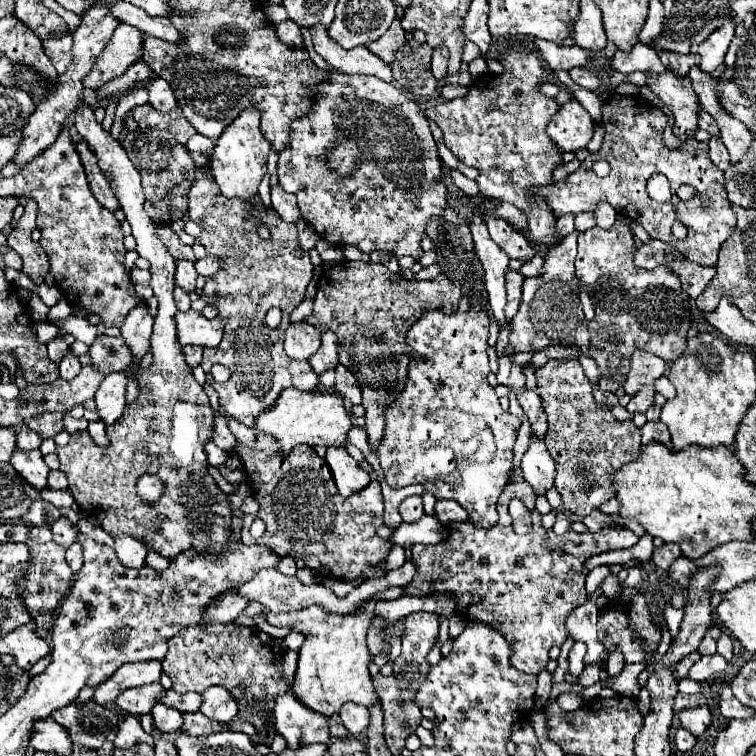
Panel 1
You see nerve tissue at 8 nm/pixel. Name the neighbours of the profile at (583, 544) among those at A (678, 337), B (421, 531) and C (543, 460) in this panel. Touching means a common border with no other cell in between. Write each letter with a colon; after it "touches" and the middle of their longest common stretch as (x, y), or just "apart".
A: apart
B: touches (437, 543)
C: touches (530, 486)

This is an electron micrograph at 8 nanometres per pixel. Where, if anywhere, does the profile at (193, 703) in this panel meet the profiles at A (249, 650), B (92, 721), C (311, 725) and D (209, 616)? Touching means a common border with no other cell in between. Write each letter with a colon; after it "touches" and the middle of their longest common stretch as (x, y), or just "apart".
A: touches (186, 692)
B: apart
C: apart
D: apart

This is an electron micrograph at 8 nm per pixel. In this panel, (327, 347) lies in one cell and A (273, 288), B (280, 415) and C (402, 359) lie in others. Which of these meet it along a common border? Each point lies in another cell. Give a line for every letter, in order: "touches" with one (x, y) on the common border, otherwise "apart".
A: touches (312, 368)
B: apart
C: touches (337, 342)

